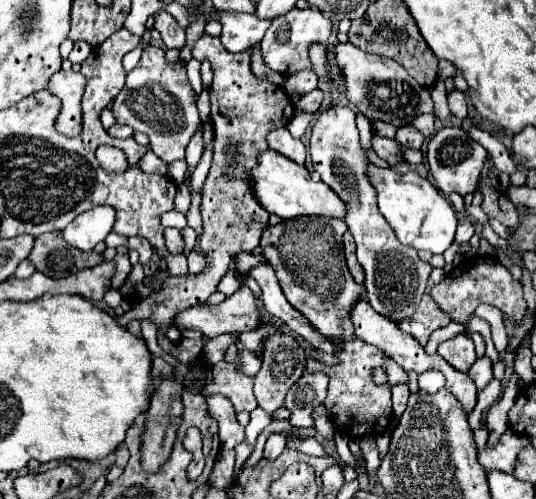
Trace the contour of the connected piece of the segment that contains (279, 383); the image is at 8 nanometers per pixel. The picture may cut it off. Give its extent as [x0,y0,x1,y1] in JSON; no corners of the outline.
[255,334,307,414]

